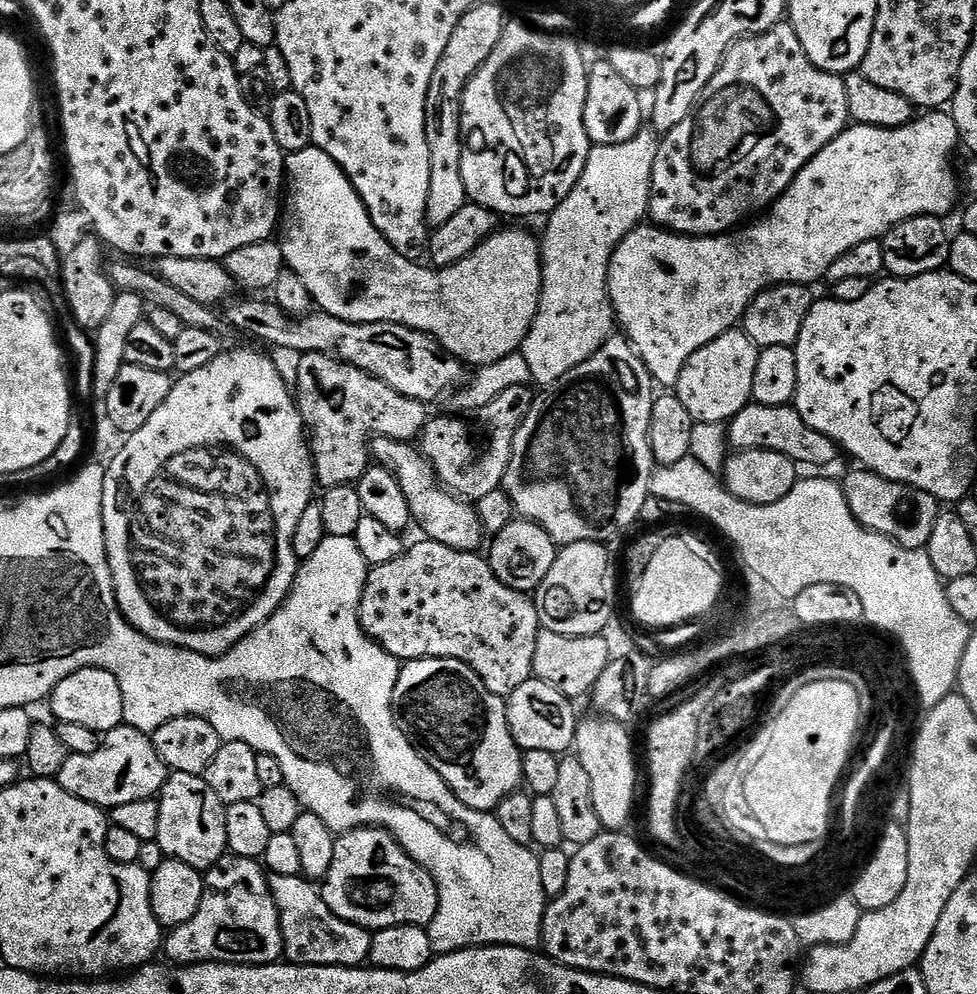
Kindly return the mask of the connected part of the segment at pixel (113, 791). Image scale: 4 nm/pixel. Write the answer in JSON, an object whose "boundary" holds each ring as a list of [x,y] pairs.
{"boundary":[[[121,726],[107,732],[94,754],[69,755],[58,782],[66,791],[74,794],[74,798],[82,798],[97,808],[111,810],[126,802],[159,797],[169,775],[170,770],[152,745],[151,735],[136,728]]]}

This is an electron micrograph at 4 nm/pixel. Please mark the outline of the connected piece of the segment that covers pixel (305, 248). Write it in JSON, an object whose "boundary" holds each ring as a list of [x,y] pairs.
{"boundary":[[[315,146],[287,153],[284,175],[286,195],[282,200],[278,243],[285,265],[306,282],[306,290],[310,290],[319,311],[355,324],[390,322],[425,332],[427,336],[433,336],[444,351],[468,366],[493,364],[506,358],[506,354],[520,350],[536,317],[544,285],[542,244],[537,237],[535,240],[520,228],[508,228],[505,232],[497,230],[469,256],[462,258],[462,262],[448,268],[423,268],[423,263],[408,260],[390,246],[374,226],[368,208],[354,190],[350,178],[330,154]]]}

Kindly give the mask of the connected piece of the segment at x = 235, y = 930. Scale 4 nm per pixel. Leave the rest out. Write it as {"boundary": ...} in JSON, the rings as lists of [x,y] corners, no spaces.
{"boundary":[[[225,854],[216,865],[204,872],[204,893],[202,894],[202,906],[198,906],[198,914],[194,914],[194,918],[190,918],[190,922],[186,922],[182,926],[171,929],[167,933],[166,939],[162,944],[163,955],[168,955],[173,965],[187,966],[190,964],[251,964],[259,966],[262,964],[277,963],[284,955],[284,938],[282,936],[282,926],[280,925],[280,915],[278,914],[278,906],[276,900],[272,896],[272,891],[268,885],[269,873],[266,871],[260,860],[251,860],[250,858],[242,858],[241,856],[233,856]]]}

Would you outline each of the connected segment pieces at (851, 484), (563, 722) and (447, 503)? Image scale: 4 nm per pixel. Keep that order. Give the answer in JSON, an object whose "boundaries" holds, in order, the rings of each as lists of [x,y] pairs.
{"boundaries":[[[[855,470],[842,480],[844,497],[854,518],[869,532],[885,536],[904,548],[927,549],[934,522],[940,517],[942,505],[926,490],[918,490],[902,482],[890,482],[867,470]]],[[[535,678],[528,680],[507,697],[508,725],[516,744],[524,752],[532,750],[564,754],[575,745],[578,715],[571,699],[563,696],[554,686]]],[[[375,436],[370,445],[370,456],[379,467],[394,473],[398,478],[398,486],[402,486],[402,494],[406,494],[413,521],[417,525],[420,523],[424,531],[421,533],[427,539],[442,542],[442,546],[463,552],[475,552],[481,547],[479,544],[486,540],[486,533],[479,511],[469,501],[449,492],[438,483],[428,459],[415,443]]]]}

